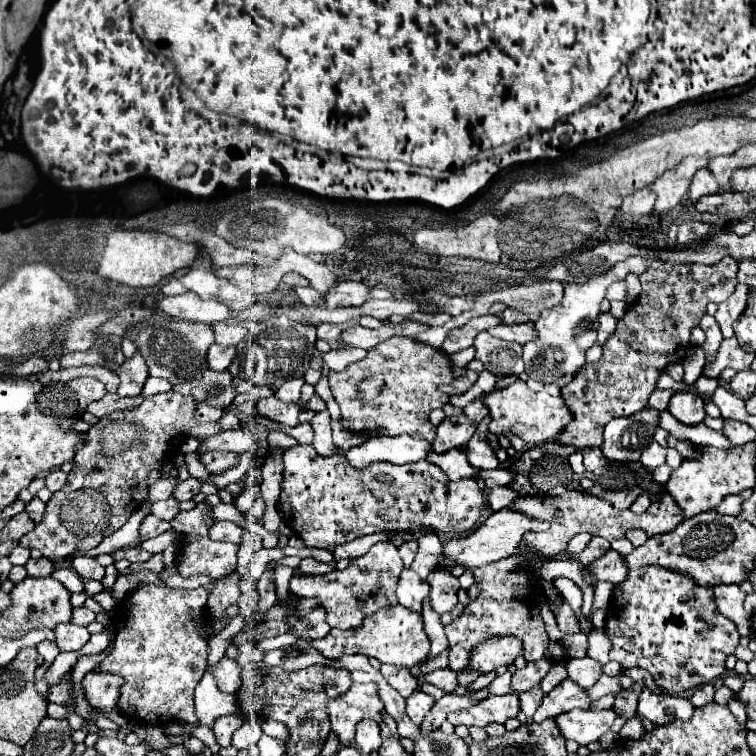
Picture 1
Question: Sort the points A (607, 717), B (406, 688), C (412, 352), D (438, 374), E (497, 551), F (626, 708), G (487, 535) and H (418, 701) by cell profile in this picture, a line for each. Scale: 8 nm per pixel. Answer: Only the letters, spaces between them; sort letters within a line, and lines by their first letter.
A
B
C D
E G
F
H

